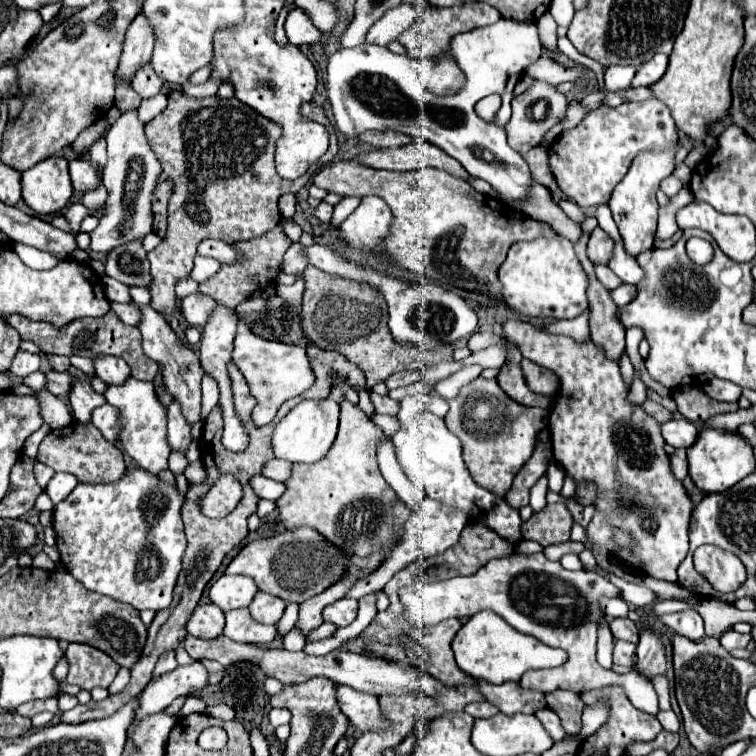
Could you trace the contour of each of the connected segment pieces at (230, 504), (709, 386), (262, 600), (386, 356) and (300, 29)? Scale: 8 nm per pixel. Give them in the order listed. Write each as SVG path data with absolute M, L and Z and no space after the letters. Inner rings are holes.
M224 473L208 487L208 493L204 493L198 499L198 505L202 513L218 519L232 513L240 503L240 499L242 499L242 483L234 475Z
M714 379L708 381L704 385L704 391L716 399L716 401L738 401L738 397L742 395L742 387L730 383L730 381L722 381L722 379Z
M258 591L252 605L248 607L250 609L250 615L258 621L258 623L264 623L264 625L276 625L286 609L286 603L274 595L268 595L268 593L262 593Z
M308 265L304 269L304 301L302 301L302 329L306 337L320 349L338 351L350 363L358 365L366 375L366 387L372 389L376 383L384 383L392 373L398 371L422 371L434 361L452 361L452 345L440 347L436 351L422 351L416 345L402 347L394 343L388 331L388 305L382 293L366 283L356 283L350 279L334 277L322 273L320 269Z
M294 9L288 19L286 19L286 35L290 39L292 45L300 47L300 45L314 45L318 41L322 41L322 31L318 31L312 21L308 19L308 15L302 9Z

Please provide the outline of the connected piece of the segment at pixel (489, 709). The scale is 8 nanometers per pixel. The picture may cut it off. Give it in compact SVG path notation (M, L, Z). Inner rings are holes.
M482 701L482 703L470 703L470 705L466 705L464 711L470 713L472 717L484 717L484 719L488 719L488 717L492 717L492 715L498 713L498 709L496 709L492 703L488 703L488 701Z

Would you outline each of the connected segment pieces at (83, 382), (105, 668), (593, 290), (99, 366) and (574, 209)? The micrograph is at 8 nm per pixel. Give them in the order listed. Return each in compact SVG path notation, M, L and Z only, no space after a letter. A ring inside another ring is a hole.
M70 365L68 368L70 379L72 379L72 387L70 387L70 405L74 411L74 421L76 423L90 423L90 413L92 409L96 409L98 405L104 405L106 399L104 395L98 395L92 389L90 379L86 377L86 373L82 373L80 369Z
M70 643L64 657L70 665L66 681L86 691L92 691L94 687L108 687L120 669L118 663L92 645Z
M588 277L588 301L590 301L590 335L594 345L606 349L606 357L620 361L624 353L626 329L616 319L616 305L610 299L610 291L598 281Z
M98 357L94 361L94 367L106 385L124 385L124 381L130 379L130 367L120 357Z
M562 199L557 205L577 224L580 224L586 218L586 215L579 206L569 199Z

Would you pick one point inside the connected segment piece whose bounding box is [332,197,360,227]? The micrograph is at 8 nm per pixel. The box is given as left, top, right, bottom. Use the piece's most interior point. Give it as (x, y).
(348, 204)

